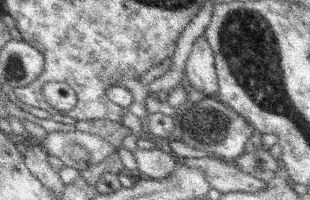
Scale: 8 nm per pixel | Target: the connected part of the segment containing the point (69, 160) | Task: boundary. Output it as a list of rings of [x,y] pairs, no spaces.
[[[81,128],[73,132],[47,132],[40,146],[48,155],[62,161],[64,166],[73,167],[79,172],[87,166],[102,162],[115,152],[112,145]]]

